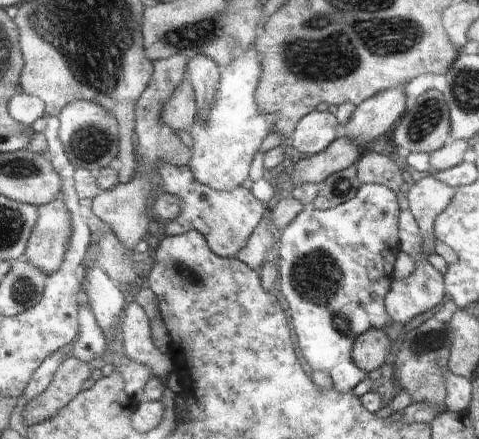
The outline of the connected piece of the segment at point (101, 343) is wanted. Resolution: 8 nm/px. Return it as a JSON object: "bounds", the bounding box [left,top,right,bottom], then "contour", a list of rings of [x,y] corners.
{"bounds":[71,300,110,363],"contour":[[[88,300],[81,303],[80,336],[77,337],[77,341],[74,342],[73,349],[71,349],[71,355],[85,363],[90,363],[93,359],[101,357],[110,349],[107,344],[109,338],[97,325],[93,312]]]}

